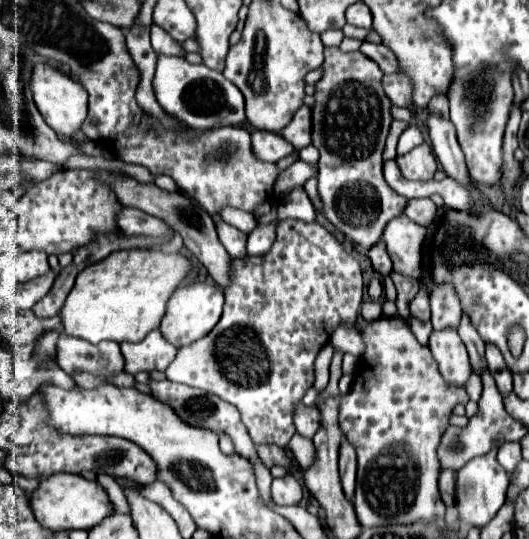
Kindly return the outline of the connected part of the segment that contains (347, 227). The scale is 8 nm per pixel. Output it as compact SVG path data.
M324 50L322 78L316 82L312 106L312 144L320 150L318 194L328 222L354 244L370 250L384 226L404 212L408 198L388 188L382 176L382 150L392 124L392 102L382 88L380 68L362 52Z

